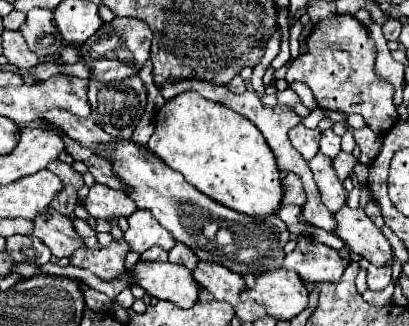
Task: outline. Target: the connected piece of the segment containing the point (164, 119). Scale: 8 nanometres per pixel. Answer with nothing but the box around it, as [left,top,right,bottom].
[148,94,280,216]

